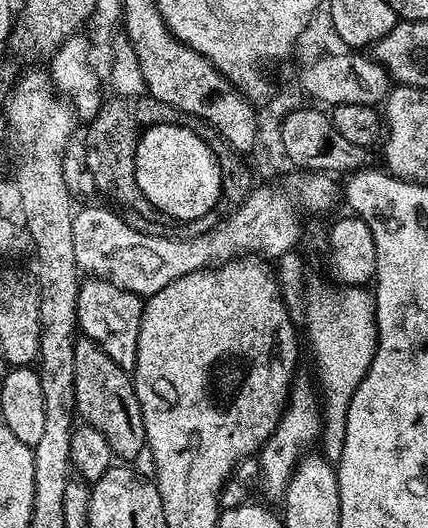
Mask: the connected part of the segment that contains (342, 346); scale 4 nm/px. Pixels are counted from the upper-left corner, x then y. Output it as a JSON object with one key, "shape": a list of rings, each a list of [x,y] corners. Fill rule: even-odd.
{"shape":[[[349,286],[338,292],[316,290],[312,294],[311,291],[302,303],[308,346],[316,361],[315,381],[318,383],[324,415],[324,431],[318,446],[322,457],[333,464],[339,464],[342,460],[342,448],[346,448],[348,405],[358,384],[362,384],[376,351],[375,297],[367,289],[358,286]]]}

